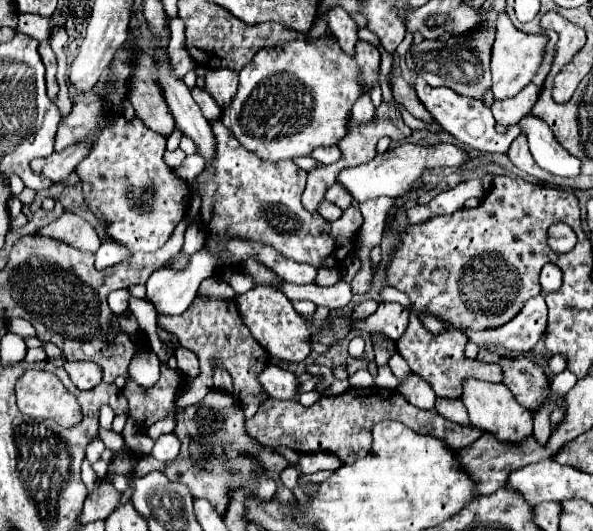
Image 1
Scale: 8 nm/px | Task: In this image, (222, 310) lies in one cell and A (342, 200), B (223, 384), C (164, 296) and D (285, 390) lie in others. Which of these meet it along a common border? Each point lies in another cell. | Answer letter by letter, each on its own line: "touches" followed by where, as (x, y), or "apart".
A: apart
B: touches (226, 372)
C: touches (177, 314)
D: touches (261, 384)

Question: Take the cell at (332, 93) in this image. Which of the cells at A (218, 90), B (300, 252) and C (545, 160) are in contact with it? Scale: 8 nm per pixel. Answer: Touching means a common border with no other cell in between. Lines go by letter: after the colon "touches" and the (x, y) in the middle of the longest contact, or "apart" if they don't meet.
A: touches (236, 92)
B: touches (248, 149)
C: apart

